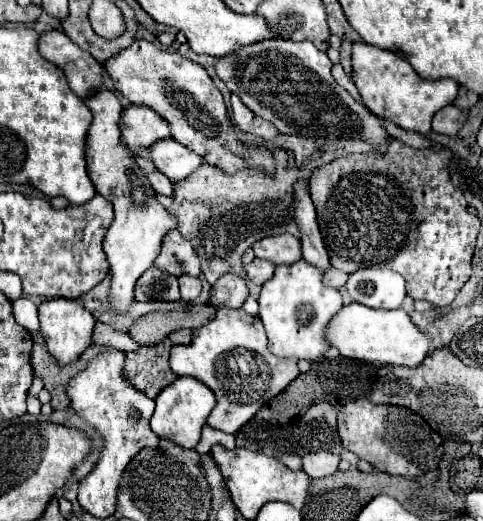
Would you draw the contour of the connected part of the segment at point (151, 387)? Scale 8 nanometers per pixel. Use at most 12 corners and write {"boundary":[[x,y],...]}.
{"boundary":[[172,341],[126,353],[124,377],[150,399],[178,377]]}

